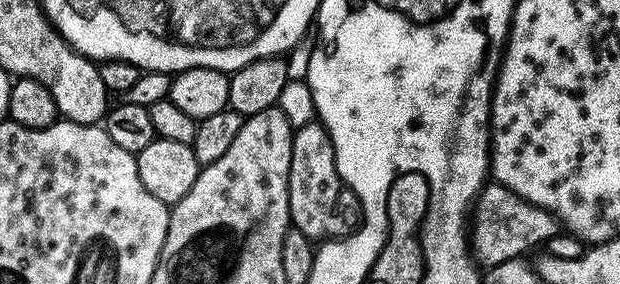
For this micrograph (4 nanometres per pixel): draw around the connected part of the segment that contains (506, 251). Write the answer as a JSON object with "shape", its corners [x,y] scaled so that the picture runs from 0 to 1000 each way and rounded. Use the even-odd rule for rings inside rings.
{"shape":[[[806,644],[784,648],[776,669],[766,715],[766,778],[768,764],[769,785],[760,799],[760,870],[768,915],[782,940],[839,908],[858,863],[877,866],[902,820],[902,778],[892,750],[845,708]]]}

